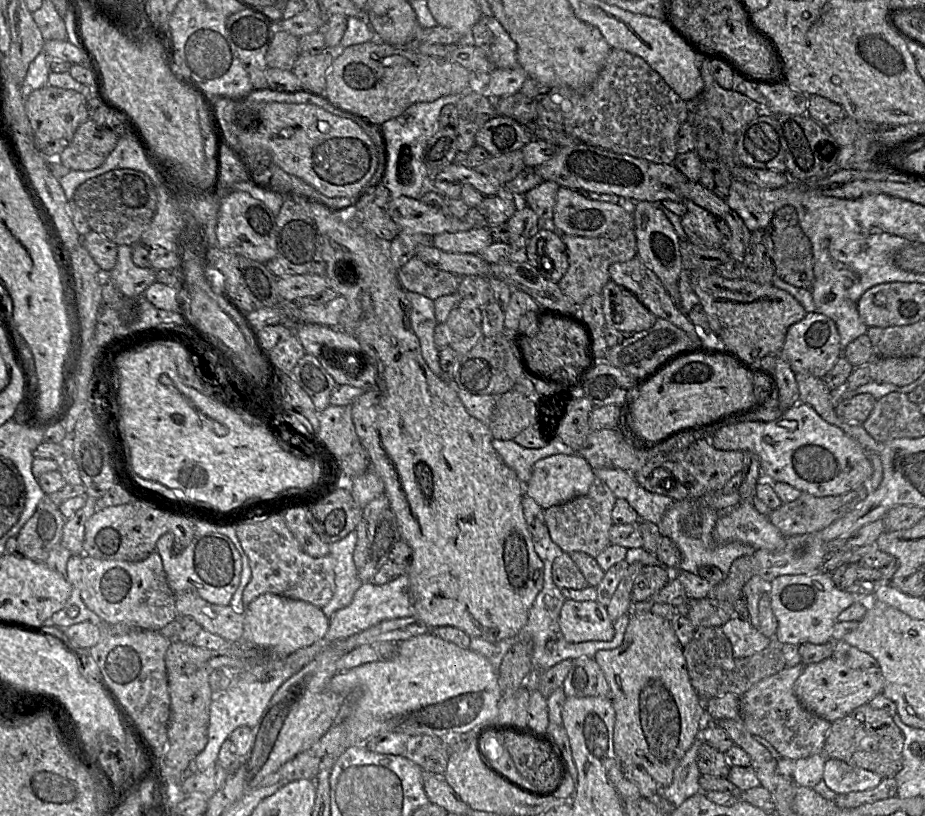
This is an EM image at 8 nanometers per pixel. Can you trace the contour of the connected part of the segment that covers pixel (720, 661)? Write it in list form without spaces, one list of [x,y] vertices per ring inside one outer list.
[[[698,627],[691,641],[684,646],[683,654],[693,688],[701,701],[708,701],[726,693],[741,696],[757,682],[784,669],[783,645],[773,638],[762,651],[749,657],[736,658],[733,656],[732,644],[721,627]]]

